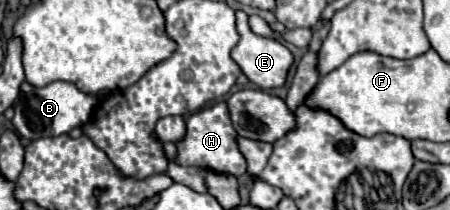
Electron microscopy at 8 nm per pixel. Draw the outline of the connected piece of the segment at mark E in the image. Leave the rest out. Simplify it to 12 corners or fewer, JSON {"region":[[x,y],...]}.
{"region":[[240,18],[232,60],[262,90],[282,86],[294,62],[278,40]]}

